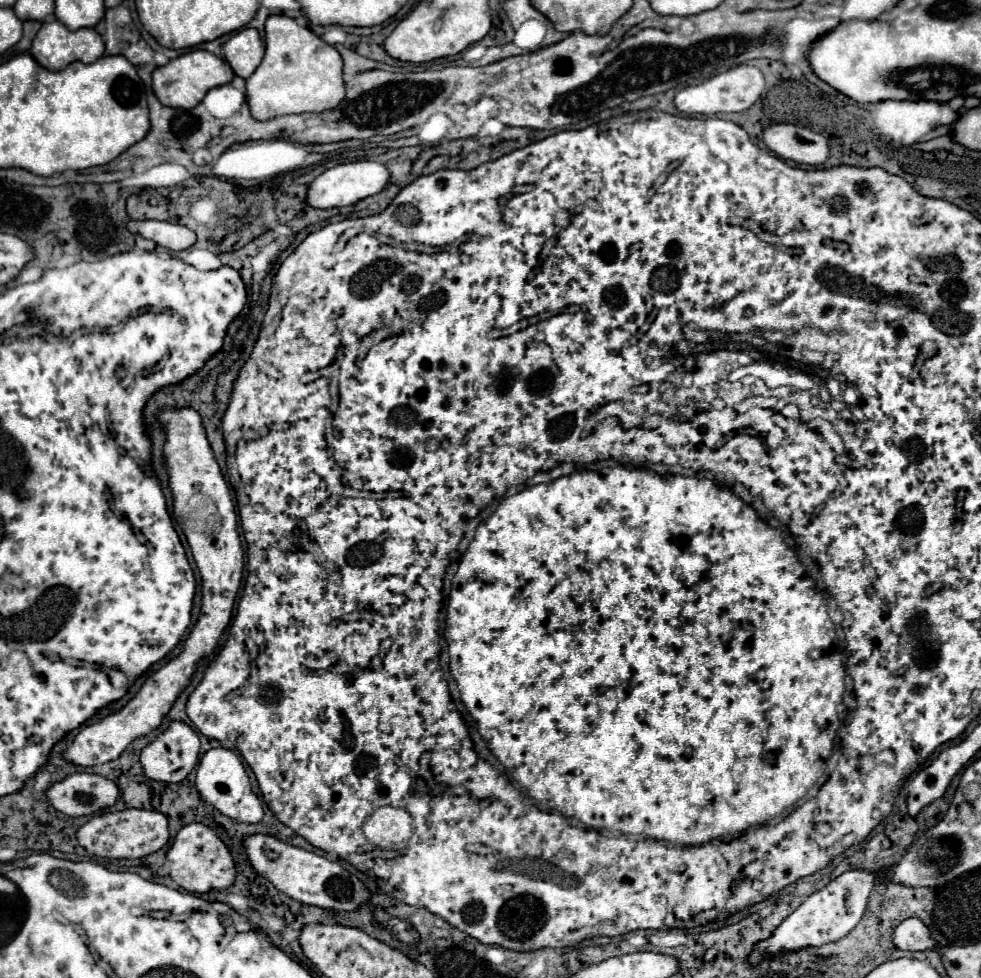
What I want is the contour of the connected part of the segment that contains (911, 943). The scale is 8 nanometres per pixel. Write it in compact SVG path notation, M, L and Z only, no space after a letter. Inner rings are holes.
M908 918L896 928L894 944L900 950L924 950L936 946L928 936L928 928L924 928L924 924L918 918Z

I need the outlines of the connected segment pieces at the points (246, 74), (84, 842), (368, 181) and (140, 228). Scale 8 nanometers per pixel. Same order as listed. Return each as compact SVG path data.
M244 28L224 44L224 58L240 78L250 78L254 74L264 53L265 44L256 28Z
M130 808L92 818L78 830L76 838L80 846L84 846L94 856L126 860L126 858L144 858L162 850L170 842L170 830L168 830L168 818L164 814L154 810Z
M360 160L360 162L350 162L350 164L340 164L334 166L326 172L322 172L308 188L308 196L306 202L314 208L342 208L342 206L350 206L356 204L372 194L378 194L386 188L390 180L390 172L384 164L380 162L370 162L370 160Z
M142 220L142 222L128 222L130 232L140 232L144 238L154 240L156 244L180 252L188 250L196 244L196 234L186 226L172 224L172 222L158 222L158 220Z

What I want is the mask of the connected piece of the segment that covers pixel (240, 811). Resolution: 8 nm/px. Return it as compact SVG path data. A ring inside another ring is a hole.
M212 748L200 758L194 784L196 784L196 790L200 792L200 796L214 808L220 808L220 812L224 812L224 816L234 816L238 822L260 822L264 816L262 802L252 792L250 778L244 770L244 764L236 756L236 752L232 752L228 748Z

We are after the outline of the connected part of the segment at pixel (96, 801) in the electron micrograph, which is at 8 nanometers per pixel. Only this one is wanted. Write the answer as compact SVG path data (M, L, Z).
M86 772L72 774L48 790L50 804L72 818L96 816L100 810L114 806L118 798L120 790L112 780Z

